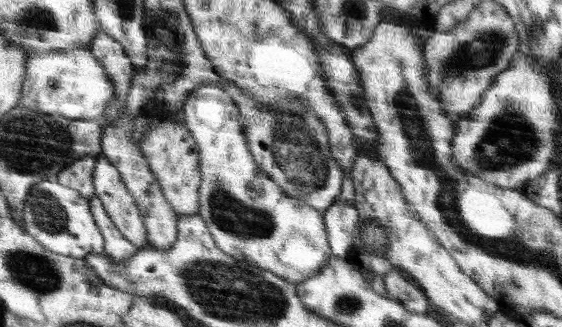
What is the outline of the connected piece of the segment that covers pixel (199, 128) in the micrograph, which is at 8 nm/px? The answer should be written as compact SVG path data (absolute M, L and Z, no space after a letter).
M204 84L188 96L182 112L184 126L191 131L199 151L203 179L199 188L199 214L217 246L294 284L320 274L331 258L324 212L288 195L258 168L246 146L242 112L235 99L223 87Z

